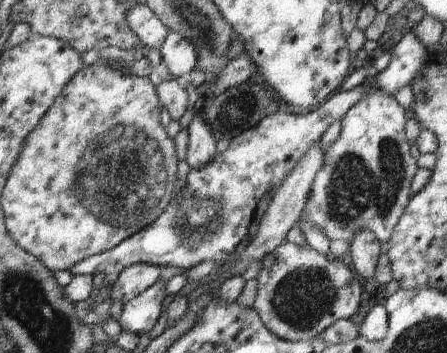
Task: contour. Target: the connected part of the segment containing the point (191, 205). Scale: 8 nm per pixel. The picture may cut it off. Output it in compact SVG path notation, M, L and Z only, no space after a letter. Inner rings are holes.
M413 32L407 33L407 37L395 45L387 69L369 76L361 85L332 95L317 109L303 115L281 111L267 115L255 127L231 139L227 150L217 152L206 166L191 168L185 186L176 195L177 199L171 197L155 221L117 247L81 260L69 271L73 276L105 273L112 277L135 264L179 267L185 271L203 263L203 260L215 260L223 264L248 235L259 201L265 195L276 193L299 159L313 144L320 141L329 125L337 119L342 120L347 111L373 89L395 96L399 88L411 85L429 58L430 54L421 45L421 41L417 42Z

